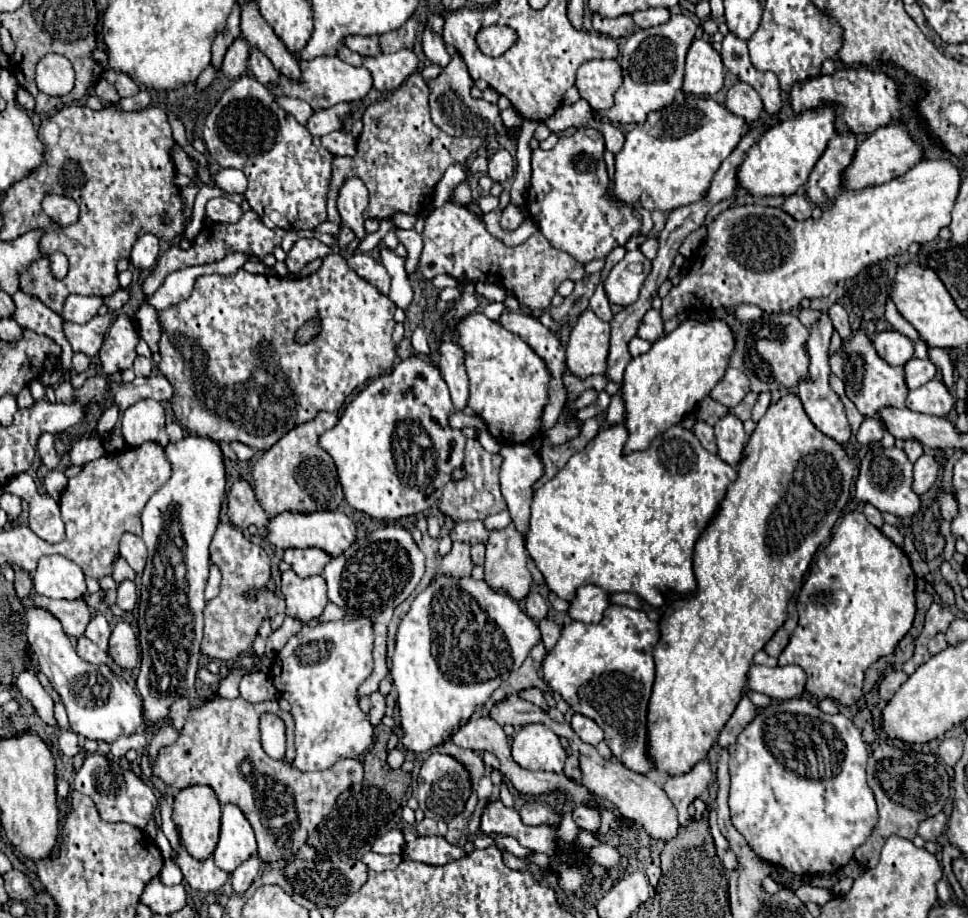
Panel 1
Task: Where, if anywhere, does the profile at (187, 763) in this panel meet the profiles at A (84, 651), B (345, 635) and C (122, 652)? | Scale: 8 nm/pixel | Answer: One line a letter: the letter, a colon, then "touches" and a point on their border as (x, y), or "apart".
A: apart
B: touches (295, 753)
C: apart

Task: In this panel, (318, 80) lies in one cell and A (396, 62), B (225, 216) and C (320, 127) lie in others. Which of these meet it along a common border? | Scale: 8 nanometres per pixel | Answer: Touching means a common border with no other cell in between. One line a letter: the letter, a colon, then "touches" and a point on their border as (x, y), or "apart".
A: touches (370, 74)
B: apart
C: touches (334, 105)

